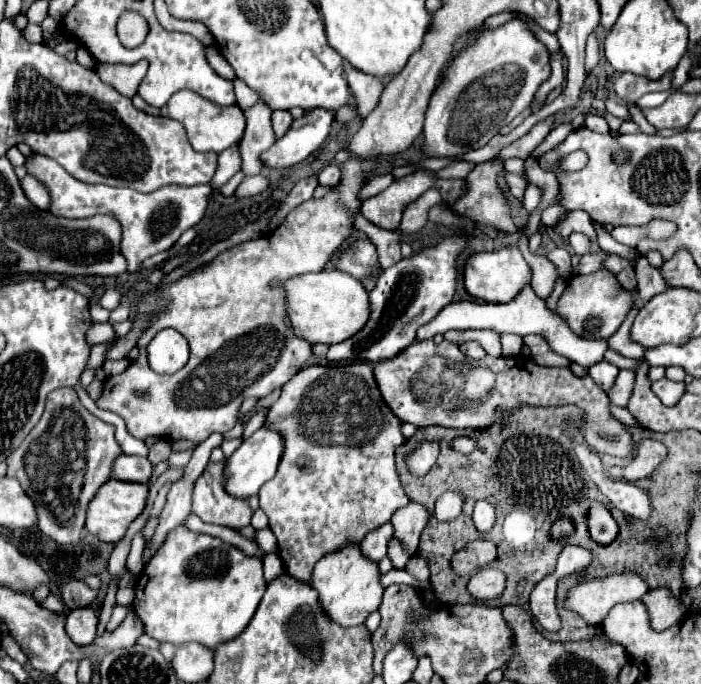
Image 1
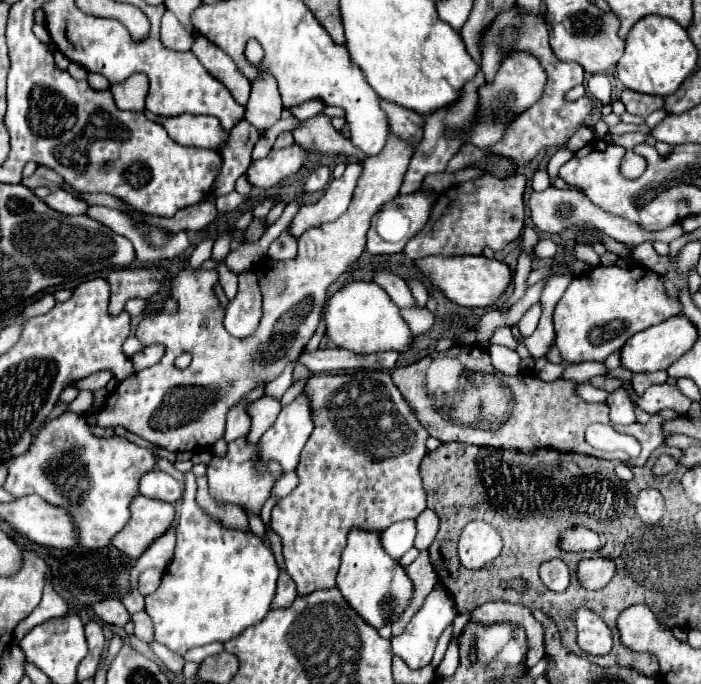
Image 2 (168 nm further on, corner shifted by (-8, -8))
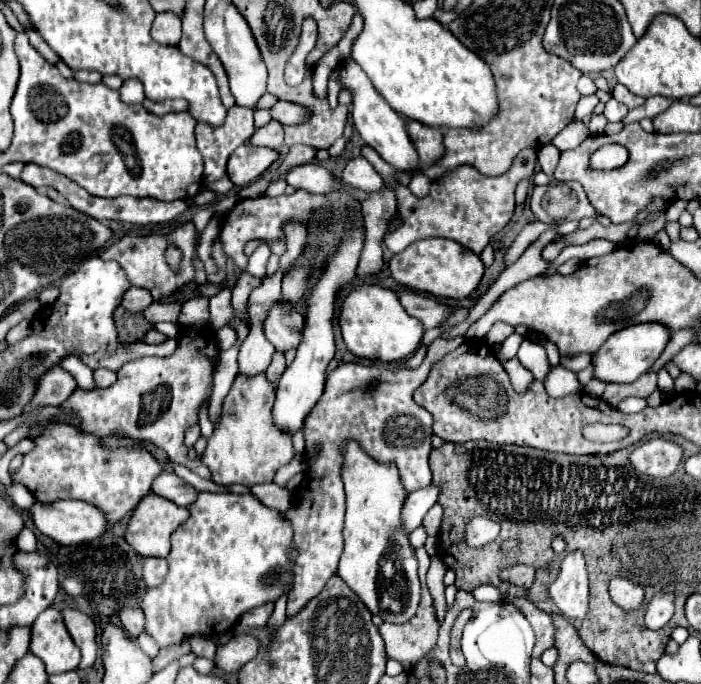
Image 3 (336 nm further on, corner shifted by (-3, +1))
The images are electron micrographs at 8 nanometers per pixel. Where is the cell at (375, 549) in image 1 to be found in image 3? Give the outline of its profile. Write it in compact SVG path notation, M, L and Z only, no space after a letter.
M430 484L428 488L416 490L406 498L404 510L400 514L400 524L406 534L410 534L422 524L422 518L426 516L426 512L436 504L436 496L438 496L438 488Z

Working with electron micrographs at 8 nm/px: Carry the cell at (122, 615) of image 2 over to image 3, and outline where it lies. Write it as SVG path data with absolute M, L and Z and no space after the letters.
M122 608L118 612L118 618L122 622L122 626L132 634L138 636L144 630L144 614L140 608Z

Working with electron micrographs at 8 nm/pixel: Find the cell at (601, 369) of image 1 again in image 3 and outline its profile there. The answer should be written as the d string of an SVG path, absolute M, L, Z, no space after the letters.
M628 396L628 398L620 400L620 404L618 404L616 408L618 408L620 412L624 412L624 414L636 414L636 412L640 412L640 410L646 408L646 400L644 400L644 398Z

